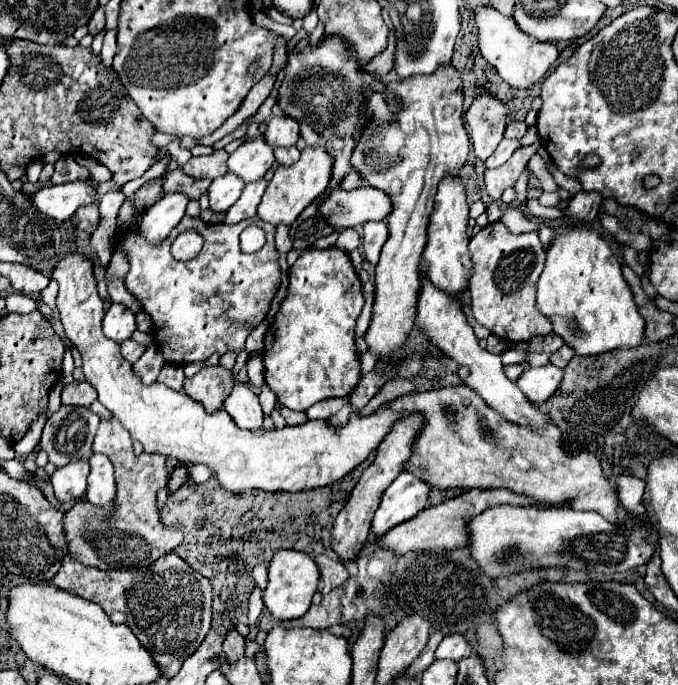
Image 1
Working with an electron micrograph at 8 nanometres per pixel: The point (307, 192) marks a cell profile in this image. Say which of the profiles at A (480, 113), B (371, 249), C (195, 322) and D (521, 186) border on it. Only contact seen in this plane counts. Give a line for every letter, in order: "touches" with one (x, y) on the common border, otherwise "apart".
A: apart
B: apart
C: touches (266, 221)
D: apart

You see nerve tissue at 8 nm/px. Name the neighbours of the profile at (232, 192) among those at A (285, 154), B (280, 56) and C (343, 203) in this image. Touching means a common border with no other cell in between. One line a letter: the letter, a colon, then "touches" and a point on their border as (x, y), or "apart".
A: apart
B: apart
C: apart

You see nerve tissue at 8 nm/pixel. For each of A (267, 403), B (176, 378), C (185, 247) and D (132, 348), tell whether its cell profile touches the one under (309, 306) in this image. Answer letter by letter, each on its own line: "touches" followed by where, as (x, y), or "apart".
A: touches (272, 390)
B: apart
C: apart
D: apart

